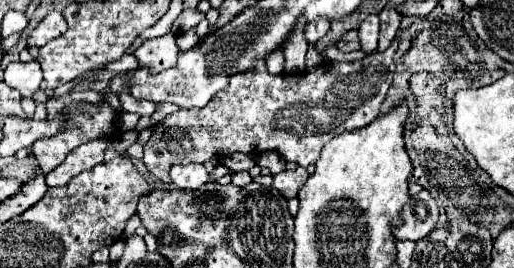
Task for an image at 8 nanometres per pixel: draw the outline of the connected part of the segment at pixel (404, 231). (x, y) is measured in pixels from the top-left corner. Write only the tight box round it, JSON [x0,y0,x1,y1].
[393,189,439,241]

